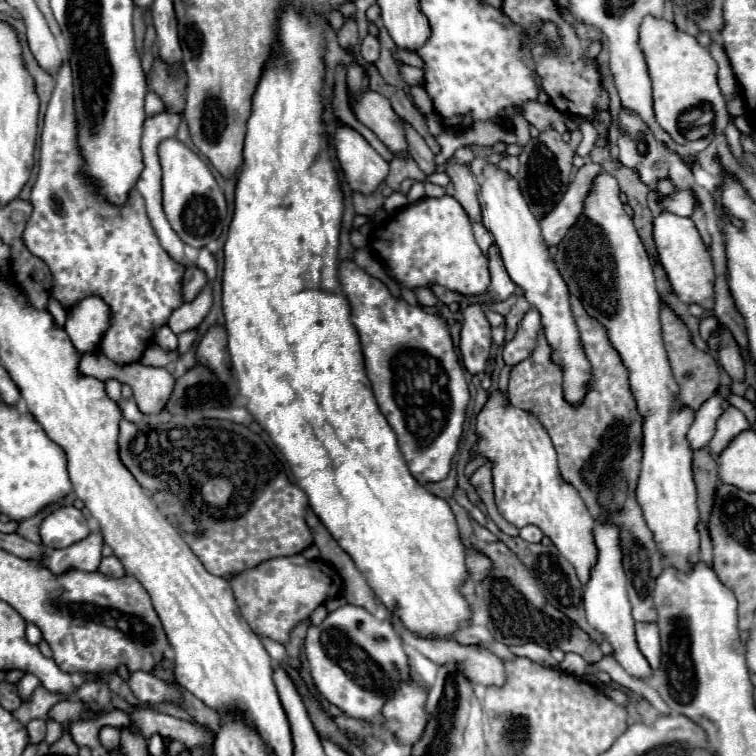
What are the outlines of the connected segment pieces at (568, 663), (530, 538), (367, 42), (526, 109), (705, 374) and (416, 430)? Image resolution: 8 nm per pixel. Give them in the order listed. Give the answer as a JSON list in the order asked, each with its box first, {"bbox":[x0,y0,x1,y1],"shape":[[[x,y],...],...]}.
[{"bbox":[559,654,587,676],"shape":[[[565,654],[565,660],[559,664],[561,670],[573,674],[573,676],[585,676],[585,670],[587,670],[587,662],[579,656],[579,654]]]},{"bbox":[519,524,543,542],"shape":[[[529,524],[529,526],[523,526],[523,528],[521,528],[519,536],[521,536],[523,540],[527,540],[527,542],[541,542],[541,538],[543,538],[543,532],[541,532],[537,526]]]},{"bbox":[361,36,381,62],"shape":[[[365,36],[365,40],[361,42],[361,56],[363,56],[363,60],[365,62],[377,62],[377,58],[379,58],[379,48],[381,48],[381,44],[379,44],[379,40],[375,38],[375,36]]]},{"bbox":[521,100,567,134],"shape":[[[527,100],[523,106],[521,106],[521,114],[527,122],[531,122],[537,130],[553,124],[561,134],[567,130],[563,120],[561,120],[561,112],[555,108],[555,106],[549,106],[545,108],[543,104],[539,104],[537,100]]]},{"bbox":[661,302,719,412],"shape":[[[661,302],[661,334],[663,334],[663,344],[667,350],[667,358],[669,358],[673,378],[679,386],[679,404],[697,412],[699,406],[705,400],[709,400],[709,396],[713,396],[715,390],[719,388],[719,364],[709,352],[695,348],[693,338],[691,338],[691,330],[673,312],[673,308],[667,306],[665,302]]]},{"bbox":[339,260,469,486],"shape":[[[353,260],[341,262],[339,282],[351,308],[349,320],[361,340],[365,370],[373,394],[383,416],[397,434],[399,450],[411,474],[423,486],[443,480],[451,470],[469,402],[465,372],[453,350],[445,320],[421,310],[419,306],[411,306],[393,294],[391,318],[387,320],[389,288],[361,270]]]}]

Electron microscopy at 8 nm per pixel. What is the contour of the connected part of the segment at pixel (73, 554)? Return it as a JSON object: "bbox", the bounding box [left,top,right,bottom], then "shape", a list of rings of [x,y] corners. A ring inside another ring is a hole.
{"bbox":[47,532,103,576],"shape":[[[91,532],[85,540],[71,544],[61,550],[51,550],[47,558],[47,568],[61,576],[67,570],[83,570],[83,572],[95,572],[101,562],[101,544],[103,536],[101,532]]]}

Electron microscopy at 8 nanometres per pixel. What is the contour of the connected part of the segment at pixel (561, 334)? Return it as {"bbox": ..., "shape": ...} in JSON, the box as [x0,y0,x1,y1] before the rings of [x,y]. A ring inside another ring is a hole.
{"bbox":[479,164,591,404],"shape":[[[485,164],[481,172],[479,204],[481,204],[483,224],[495,236],[495,244],[501,250],[503,264],[511,280],[525,292],[527,300],[541,312],[541,324],[545,328],[545,336],[551,348],[555,350],[553,360],[563,364],[565,368],[565,376],[563,376],[565,400],[569,400],[569,404],[579,404],[581,398],[585,396],[585,384],[589,382],[591,368],[589,362],[585,360],[585,354],[581,352],[579,332],[569,308],[567,284],[565,280],[561,280],[557,268],[553,268],[553,258],[549,256],[549,250],[541,240],[541,228],[519,190],[519,182],[509,172],[501,170],[497,164]]]}

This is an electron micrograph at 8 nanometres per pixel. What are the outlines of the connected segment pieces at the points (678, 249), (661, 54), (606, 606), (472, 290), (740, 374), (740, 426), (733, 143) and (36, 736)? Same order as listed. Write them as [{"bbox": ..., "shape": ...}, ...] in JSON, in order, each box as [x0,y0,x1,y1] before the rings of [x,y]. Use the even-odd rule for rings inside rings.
[{"bbox":[653,212,715,310],"shape":[[[661,212],[653,220],[653,240],[657,246],[659,262],[663,270],[667,272],[667,278],[671,282],[675,296],[685,304],[699,304],[705,310],[711,310],[713,308],[713,284],[715,284],[713,262],[693,220],[673,216],[669,212]]]},{"bbox":[639,16,729,152],"shape":[[[655,16],[643,18],[639,26],[639,48],[645,54],[651,76],[657,124],[671,136],[675,144],[685,146],[691,152],[705,150],[713,136],[721,134],[729,122],[727,104],[717,86],[717,62],[695,36],[681,32],[673,22]]]},{"bbox":[583,522,653,680],"shape":[[[597,522],[595,542],[599,548],[599,560],[597,560],[595,568],[591,570],[591,580],[587,582],[585,592],[583,592],[587,622],[595,630],[599,630],[603,634],[603,638],[611,644],[613,658],[625,668],[627,674],[647,680],[647,678],[651,678],[653,670],[637,646],[635,620],[631,616],[631,604],[627,598],[627,580],[625,580],[625,572],[621,568],[621,548],[619,548],[617,528],[613,528],[611,524],[605,524],[605,522]]]},{"bbox":[369,196,491,296],"shape":[[[453,196],[425,198],[397,212],[397,216],[369,236],[373,254],[391,270],[391,274],[407,288],[441,284],[465,296],[481,296],[487,292],[491,278],[487,256],[475,242],[469,216]]]},{"bbox":[719,326,745,382],"shape":[[[721,326],[721,328],[723,328],[723,342],[719,346],[719,364],[725,368],[725,372],[729,374],[731,380],[743,382],[745,380],[745,364],[743,364],[739,346],[733,340],[731,332],[725,326]]]},{"bbox":[709,402,749,454],"shape":[[[729,402],[723,404],[723,412],[717,420],[717,430],[715,430],[715,436],[709,444],[711,452],[717,454],[721,452],[721,448],[725,448],[725,444],[729,444],[729,440],[733,440],[733,436],[737,436],[739,432],[747,430],[749,428],[749,422],[745,418],[745,414],[741,410],[737,410],[735,406],[731,406]]]},{"bbox":[725,122,743,156],"shape":[[[729,122],[727,130],[725,130],[725,136],[729,140],[729,146],[733,148],[733,154],[735,156],[741,156],[743,154],[743,146],[741,146],[741,132],[733,126],[733,122]]]},{"bbox":[27,720,45,744],"shape":[[[31,720],[27,724],[27,734],[29,734],[29,744],[39,744],[45,738],[45,722],[43,720]]]}]

